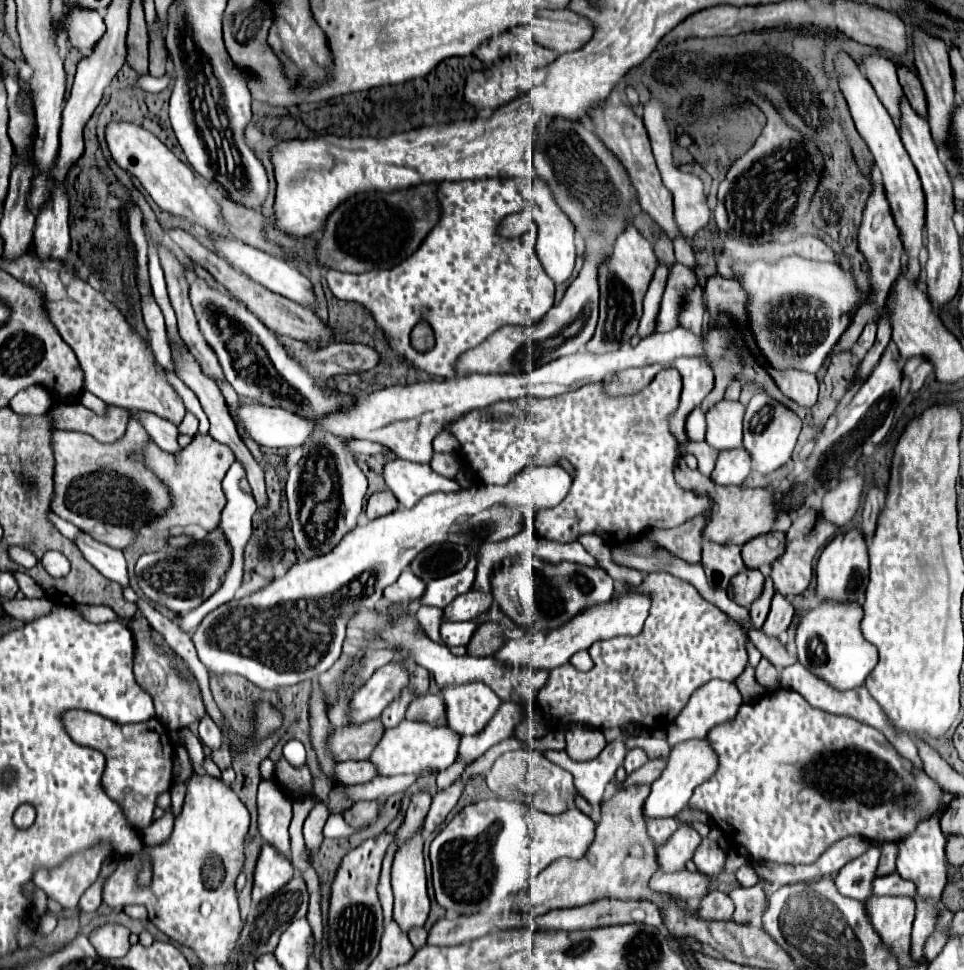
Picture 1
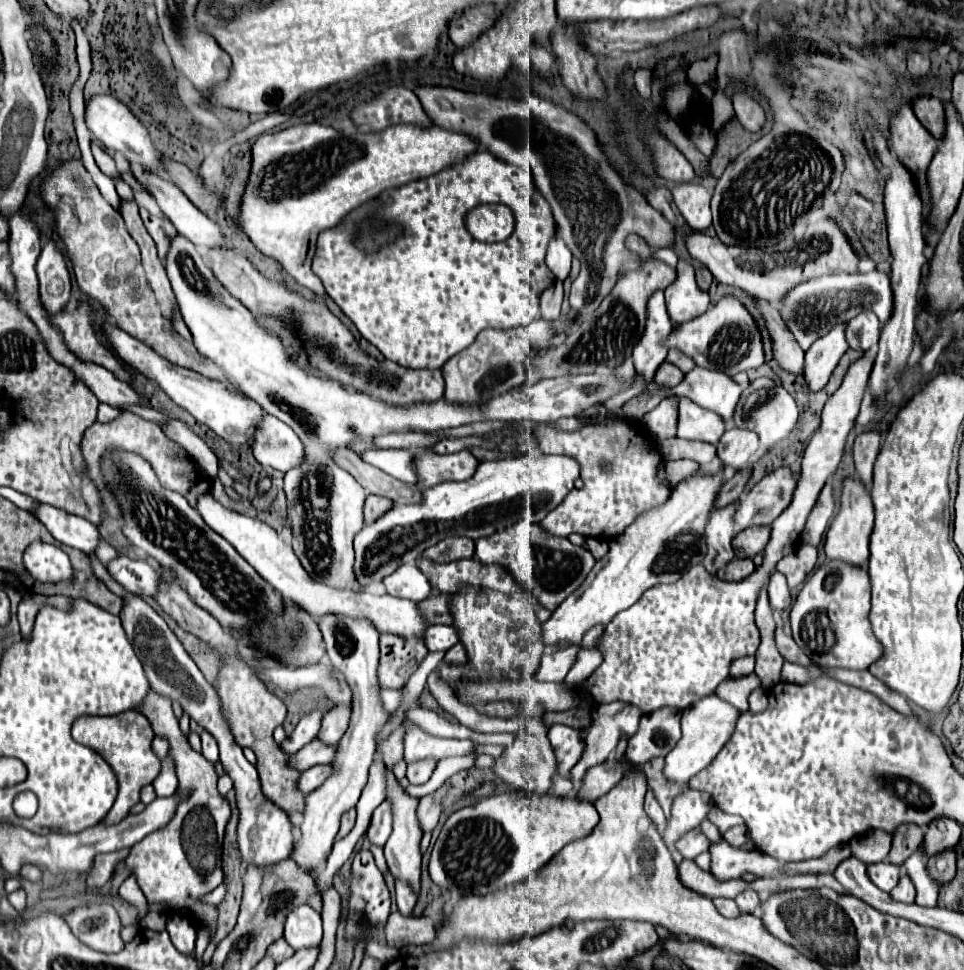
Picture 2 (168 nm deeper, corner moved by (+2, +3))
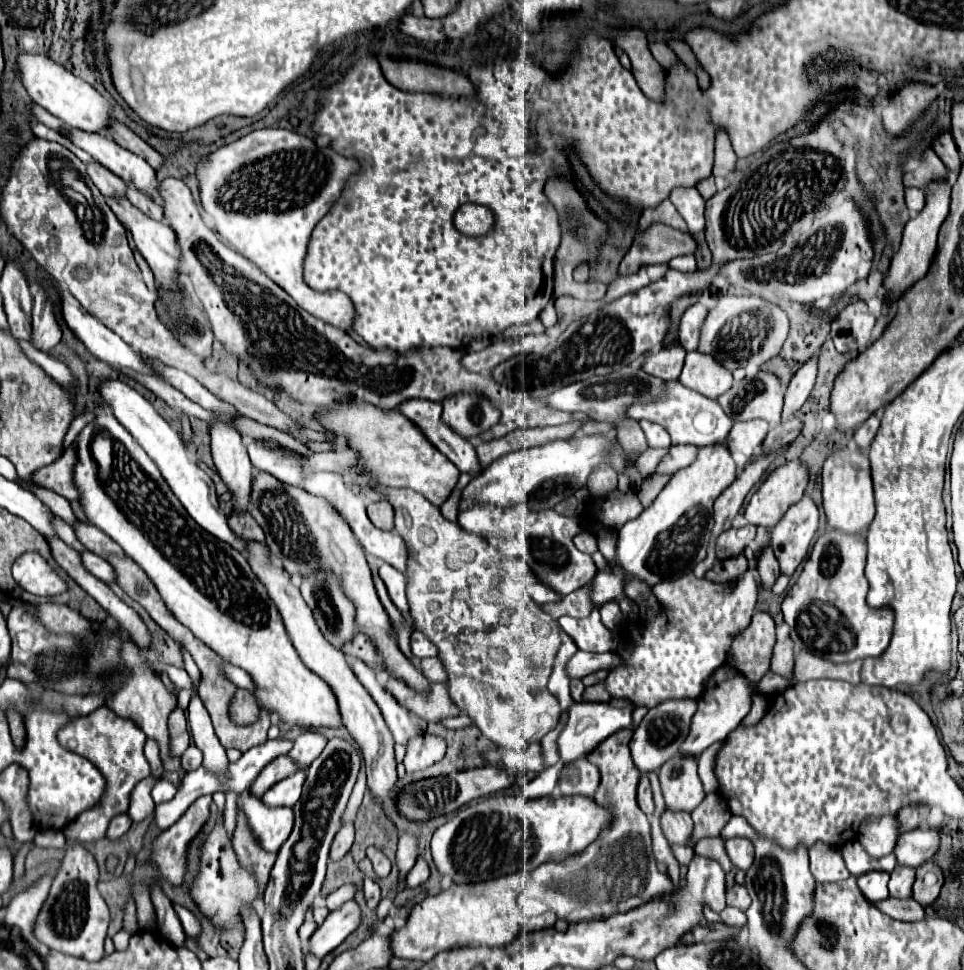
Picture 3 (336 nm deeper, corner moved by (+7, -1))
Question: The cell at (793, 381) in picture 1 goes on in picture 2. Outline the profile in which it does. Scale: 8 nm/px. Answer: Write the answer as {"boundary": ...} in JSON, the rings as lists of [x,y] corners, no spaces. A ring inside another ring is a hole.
{"boundary":[[[752,297],[752,299],[766,321],[766,329],[772,337],[772,353],[778,365],[792,375],[804,375],[804,351],[798,347],[792,333],[786,329],[782,317],[778,315],[778,309],[764,299],[758,299],[758,297]]]}

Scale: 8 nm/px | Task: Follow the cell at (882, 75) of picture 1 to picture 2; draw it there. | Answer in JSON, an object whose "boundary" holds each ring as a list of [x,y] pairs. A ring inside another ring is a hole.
{"boundary":[[[900,103],[892,115],[890,141],[896,157],[912,173],[928,169],[936,151],[936,139],[920,125],[908,103]]]}

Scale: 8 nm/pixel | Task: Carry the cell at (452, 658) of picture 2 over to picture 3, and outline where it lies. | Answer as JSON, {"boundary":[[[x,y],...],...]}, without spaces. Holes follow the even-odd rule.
{"boundary":[[[431,657],[431,659],[421,659],[419,663],[423,675],[431,681],[431,683],[443,683],[447,679],[447,673],[441,665],[441,659],[439,657]]]}

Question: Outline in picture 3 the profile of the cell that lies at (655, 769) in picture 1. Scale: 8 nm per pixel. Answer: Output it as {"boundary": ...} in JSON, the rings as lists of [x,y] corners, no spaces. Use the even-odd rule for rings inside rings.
{"boundary":[[[587,759],[575,761],[575,765],[565,765],[559,777],[559,789],[563,795],[587,795],[593,797],[599,785],[599,771]]]}

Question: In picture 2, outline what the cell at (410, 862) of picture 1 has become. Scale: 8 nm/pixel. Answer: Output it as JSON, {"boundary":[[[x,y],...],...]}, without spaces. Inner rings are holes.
{"boundary":[[[388,771],[388,793],[386,799],[392,803],[392,815],[394,815],[394,831],[388,839],[388,843],[384,845],[384,855],[390,867],[390,873],[394,875],[394,879],[400,879],[408,885],[412,885],[412,889],[416,889],[416,895],[420,895],[420,863],[422,863],[422,853],[420,853],[420,839],[422,839],[422,829],[420,829],[420,821],[416,817],[416,807],[418,807],[418,799],[406,797],[404,789],[398,785],[396,777]]]}

